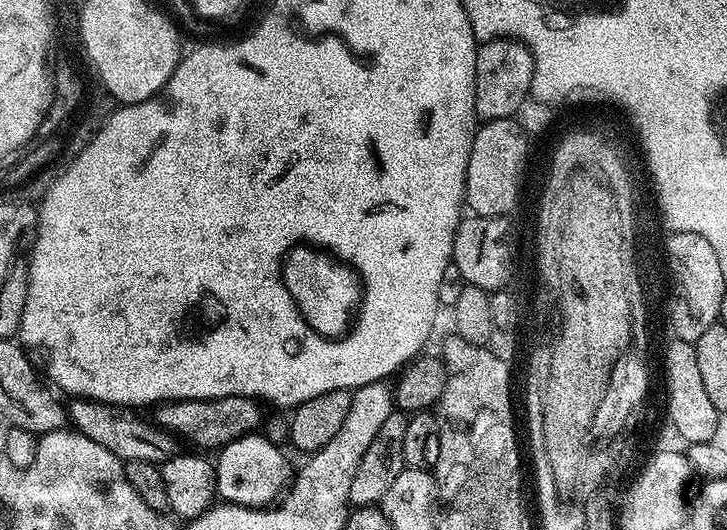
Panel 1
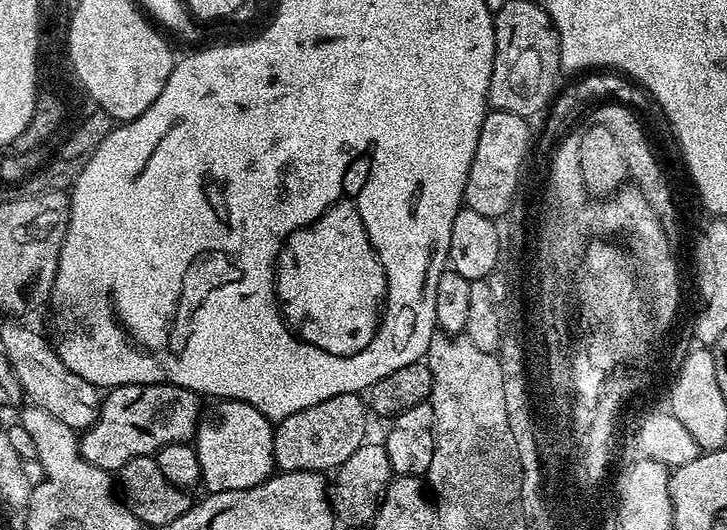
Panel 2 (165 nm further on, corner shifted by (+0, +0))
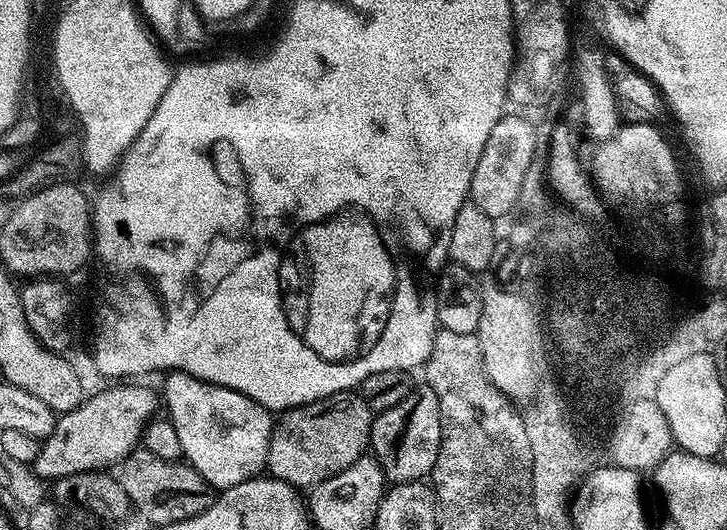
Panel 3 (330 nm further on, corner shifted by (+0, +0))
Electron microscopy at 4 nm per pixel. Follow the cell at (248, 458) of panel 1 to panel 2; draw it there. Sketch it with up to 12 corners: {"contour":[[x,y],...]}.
{"contour":[[241,400],[205,411],[194,447],[209,493],[273,475],[273,421]]}

